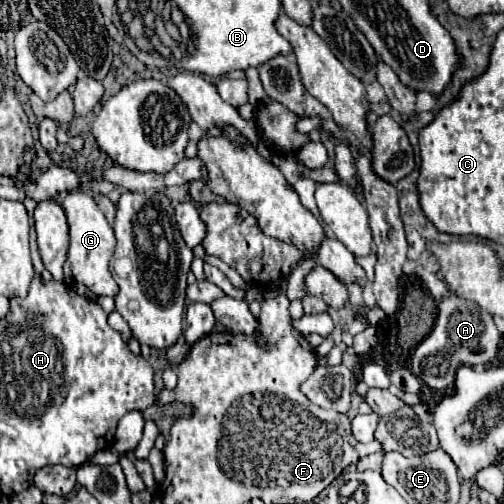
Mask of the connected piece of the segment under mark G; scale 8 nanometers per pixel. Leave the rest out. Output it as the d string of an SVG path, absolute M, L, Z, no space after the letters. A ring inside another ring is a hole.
M81 190L69 192L63 198L61 206L65 210L67 224L69 224L69 256L67 256L67 260L71 262L73 278L79 284L85 284L97 296L115 296L117 284L109 272L109 260L115 250L115 234L105 218L105 214L99 210L97 202Z

